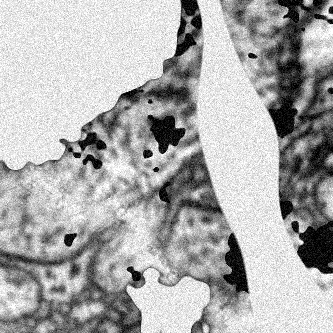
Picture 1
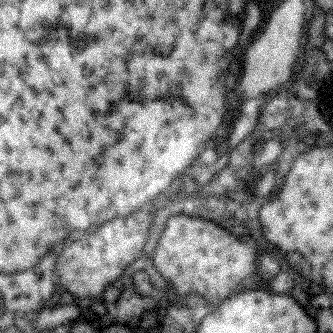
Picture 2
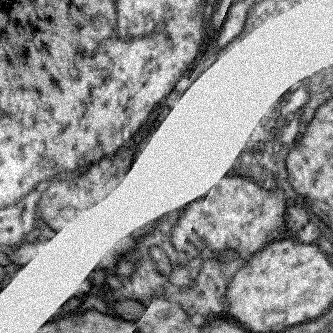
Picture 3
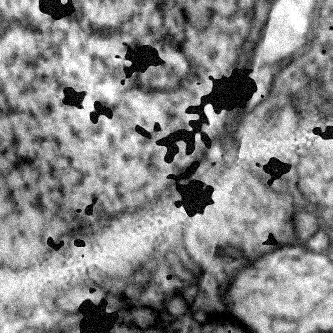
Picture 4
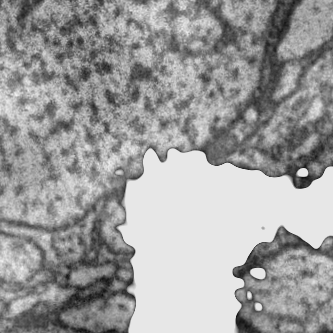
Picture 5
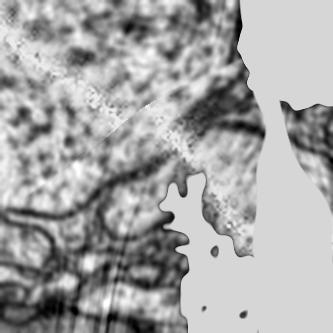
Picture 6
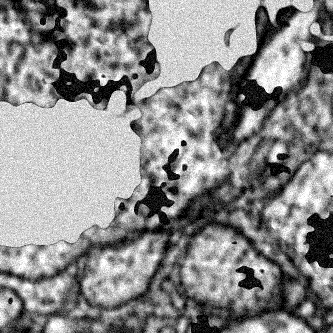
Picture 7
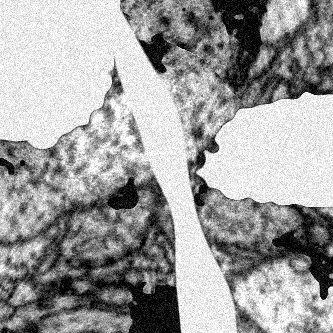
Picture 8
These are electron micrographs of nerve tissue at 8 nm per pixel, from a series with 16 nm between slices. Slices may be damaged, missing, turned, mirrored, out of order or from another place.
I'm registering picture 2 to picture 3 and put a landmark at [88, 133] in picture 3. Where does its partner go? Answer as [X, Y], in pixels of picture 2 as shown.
[100, 191]

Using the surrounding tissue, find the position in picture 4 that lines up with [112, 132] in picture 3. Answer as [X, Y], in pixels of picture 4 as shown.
[134, 186]

